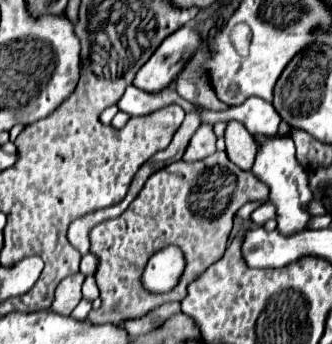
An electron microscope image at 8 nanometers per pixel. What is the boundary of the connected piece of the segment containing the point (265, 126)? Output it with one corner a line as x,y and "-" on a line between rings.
251,97
243,105
231,107
225,111
209,111
209,109
205,111
201,107
199,119
201,119
201,123
211,123
211,125
217,121
239,119
251,135
257,135
257,133
259,135
275,135
279,131
279,123
281,123
281,117
275,111
275,107
269,101
259,99
259,97

